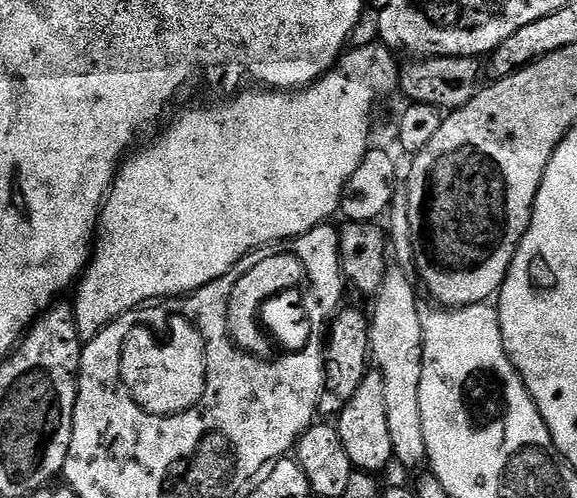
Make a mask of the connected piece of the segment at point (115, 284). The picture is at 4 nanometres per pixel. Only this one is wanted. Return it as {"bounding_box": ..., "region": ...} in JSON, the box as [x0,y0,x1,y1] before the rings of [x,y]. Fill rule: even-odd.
{"bounding_box":[72,46,400,343],"region":[[[354,46],[343,53],[333,70],[329,70],[323,78],[319,78],[310,86],[291,91],[269,88],[243,89],[227,97],[230,98],[227,102],[214,102],[211,106],[190,106],[175,116],[174,123],[155,142],[150,142],[147,146],[139,145],[118,167],[114,184],[102,204],[102,216],[98,220],[96,245],[92,250],[90,264],[76,286],[78,299],[73,299],[72,305],[78,337],[83,343],[91,342],[105,326],[112,324],[128,311],[150,304],[146,302],[154,302],[157,298],[169,300],[180,298],[184,294],[195,294],[197,290],[204,288],[204,284],[212,284],[212,280],[227,274],[238,261],[248,256],[248,252],[261,250],[264,244],[281,244],[286,241],[289,243],[293,239],[302,238],[306,232],[312,232],[312,228],[329,223],[333,219],[330,217],[339,213],[342,193],[348,180],[352,180],[352,172],[360,168],[360,160],[364,160],[364,156],[372,148],[370,129],[374,126],[374,105],[384,101],[393,90],[399,89],[400,62],[394,58],[397,58],[395,51],[388,46]]]}

